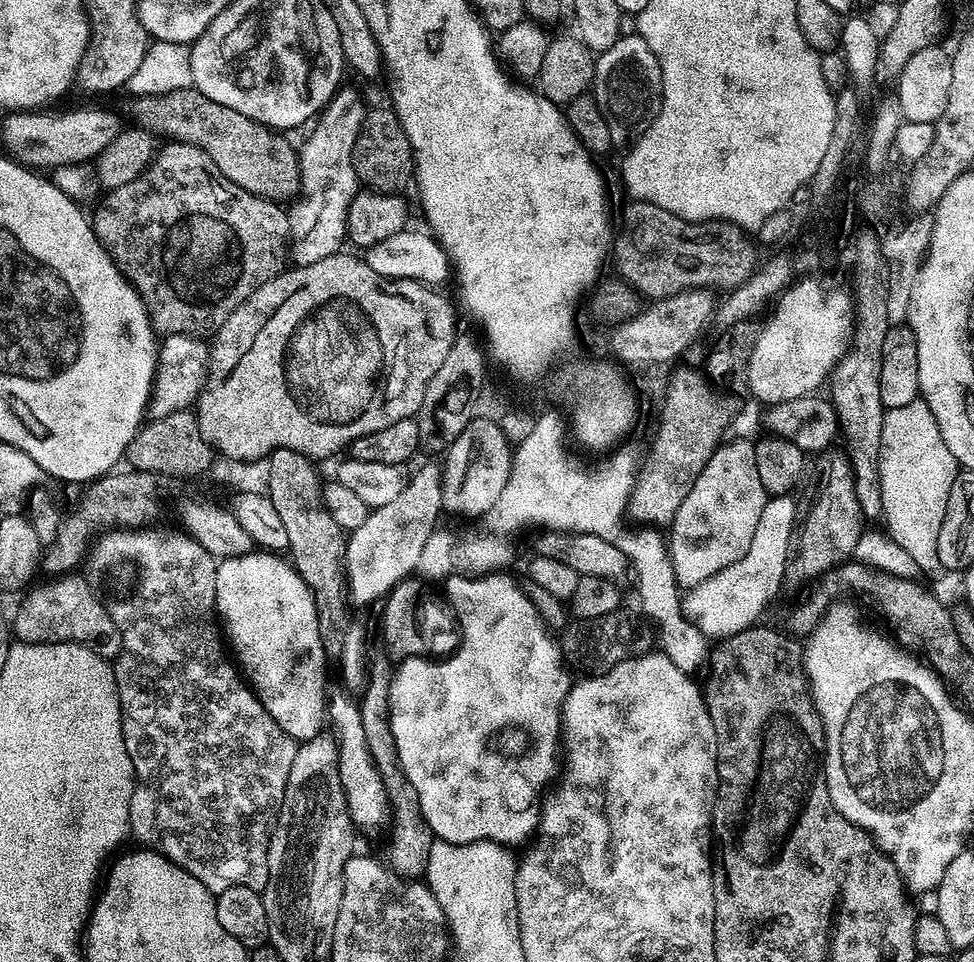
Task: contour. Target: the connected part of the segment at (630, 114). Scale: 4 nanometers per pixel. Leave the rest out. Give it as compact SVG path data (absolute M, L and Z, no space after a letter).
M638 34L620 36L609 49L596 56L590 94L596 99L598 110L602 110L602 118L606 118L606 130L610 130L613 145L617 149L627 149L654 122L662 102L662 70L658 66L658 58L654 58L654 50L650 50Z

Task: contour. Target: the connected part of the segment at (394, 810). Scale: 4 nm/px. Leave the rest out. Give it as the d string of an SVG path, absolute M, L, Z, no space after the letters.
M383 646L369 647L366 652L366 667L368 669L368 687L364 689L358 703L363 729L366 732L366 745L373 756L377 770L384 776L391 802L391 823L393 824L391 830L393 830L387 863L398 876L420 878L423 877L426 870L426 862L434 837L428 828L428 823L420 814L416 791L410 786L407 778L404 777L404 772L400 769L400 764L396 761L396 747L392 745L392 734L388 731L388 691L394 671L394 660L387 648Z

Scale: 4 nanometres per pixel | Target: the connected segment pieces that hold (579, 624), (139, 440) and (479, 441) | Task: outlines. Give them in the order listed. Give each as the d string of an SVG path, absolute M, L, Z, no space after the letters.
M621 610L602 614L602 618L576 620L569 623L562 633L562 651L565 661L585 677L601 676L614 670L618 662L626 662L631 656L644 656L647 652L653 651L653 625L645 622L639 615L636 616L631 616L627 610Z
M185 410L166 414L166 418L149 419L130 442L126 460L133 469L153 472L161 478L200 476L212 468L214 449L200 433L195 415Z
M474 418L448 445L448 453L442 459L442 502L445 513L454 512L460 516L480 516L492 512L502 490L510 478L513 445L508 445L508 436L501 425L492 420Z

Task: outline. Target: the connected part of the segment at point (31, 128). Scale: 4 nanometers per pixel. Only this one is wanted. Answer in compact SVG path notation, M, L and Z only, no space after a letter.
M76 108L73 112L56 114L52 110L11 112L3 120L7 151L17 161L36 170L53 170L66 164L95 161L122 131L119 114L108 108Z

